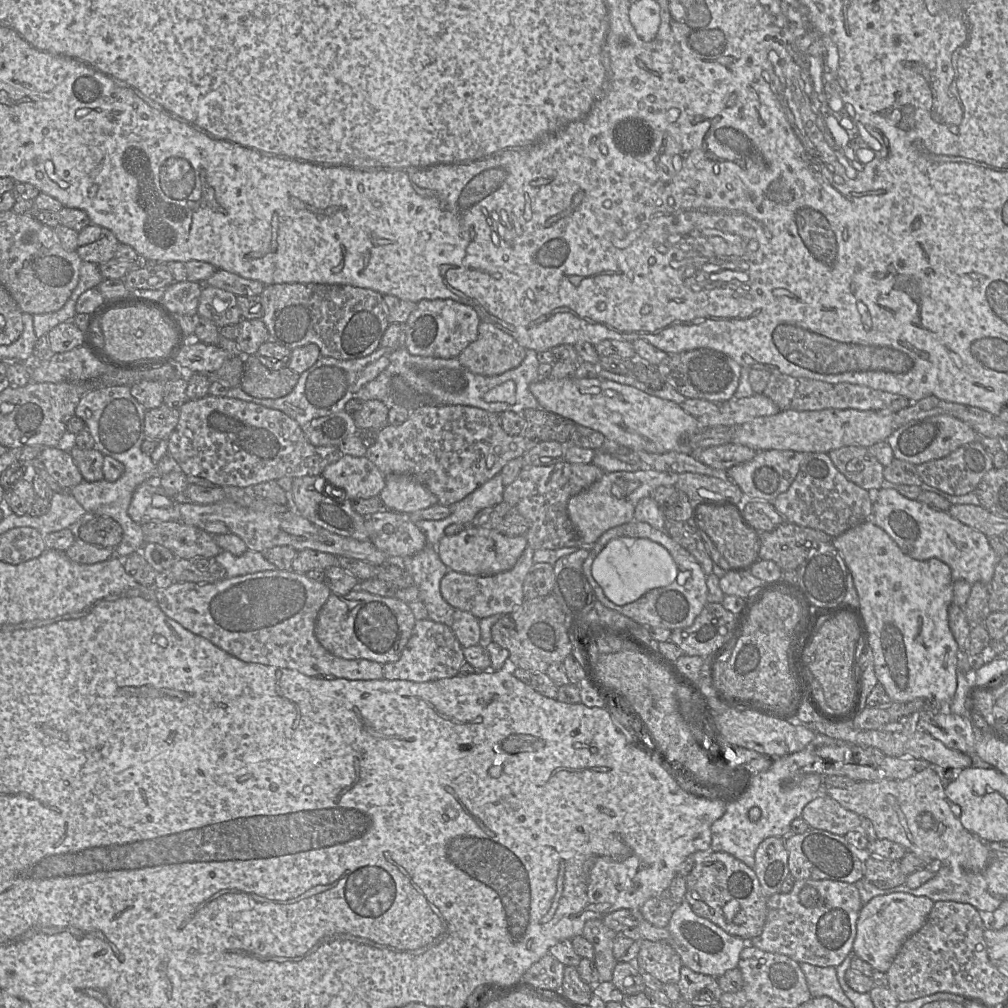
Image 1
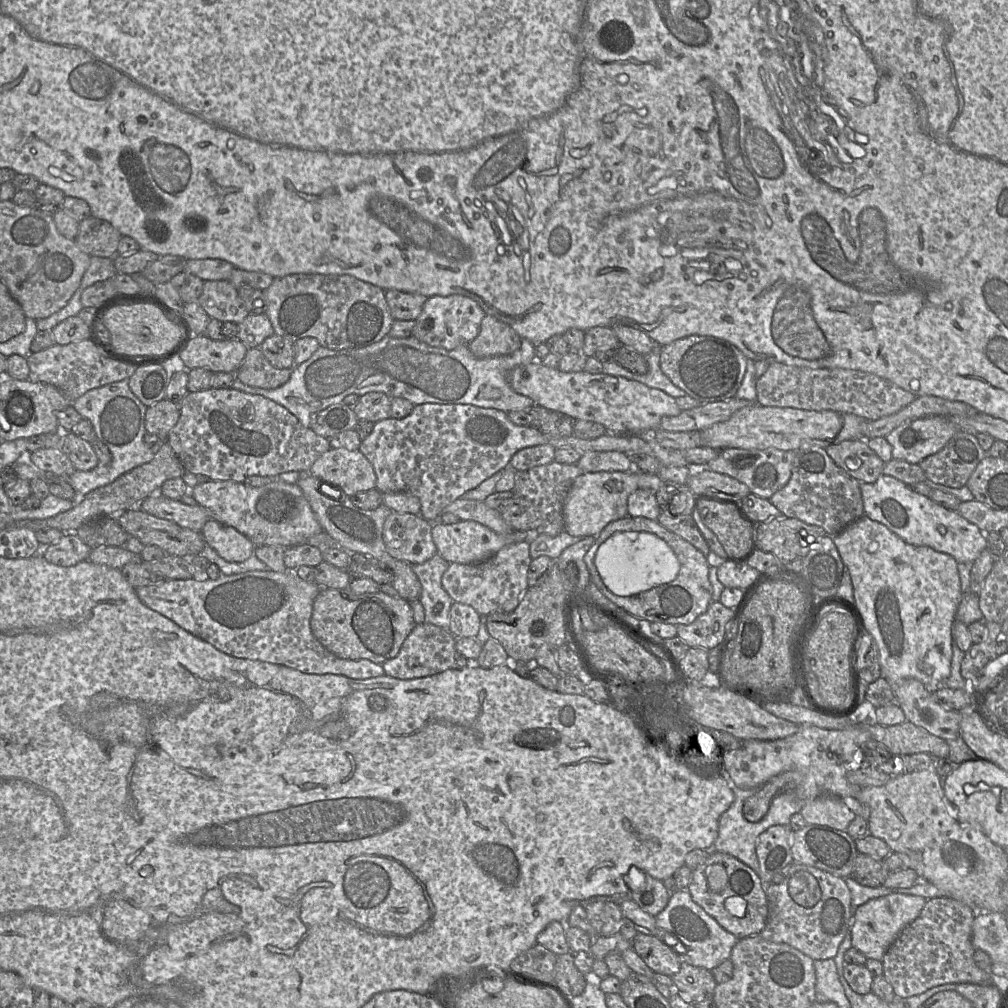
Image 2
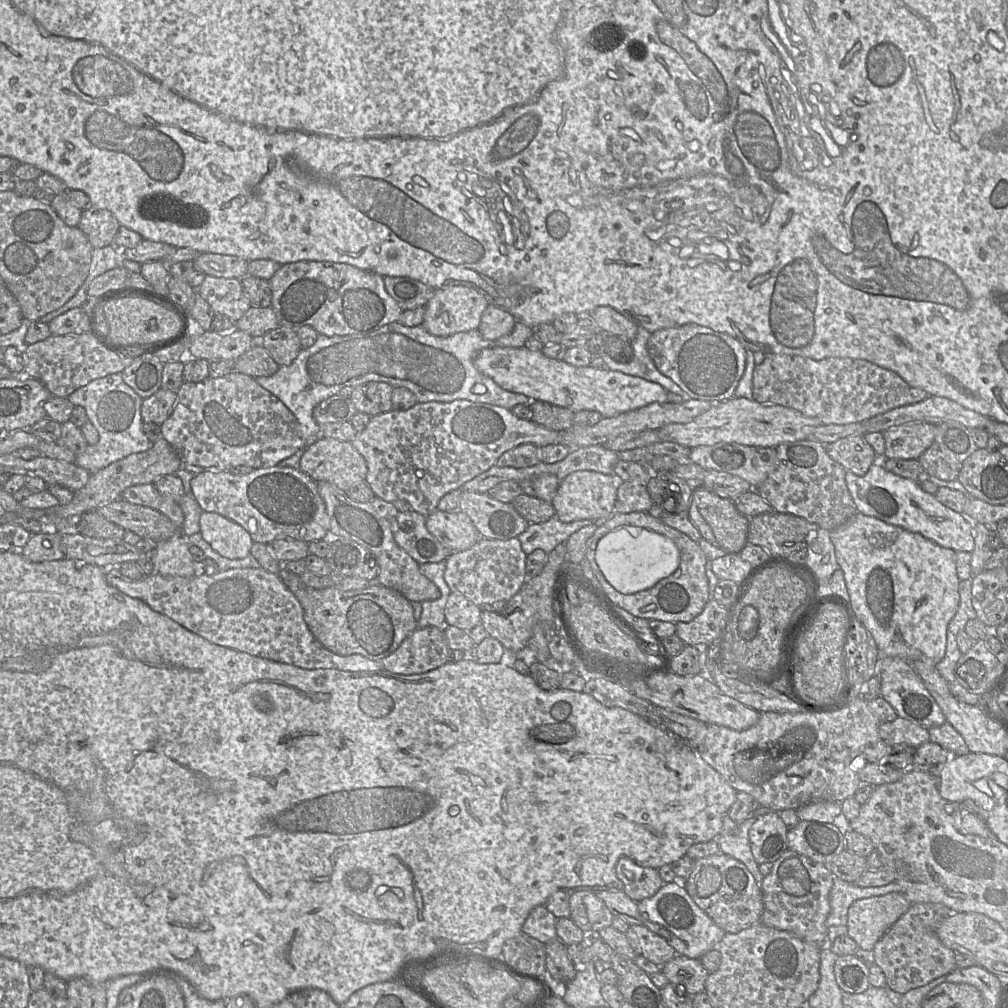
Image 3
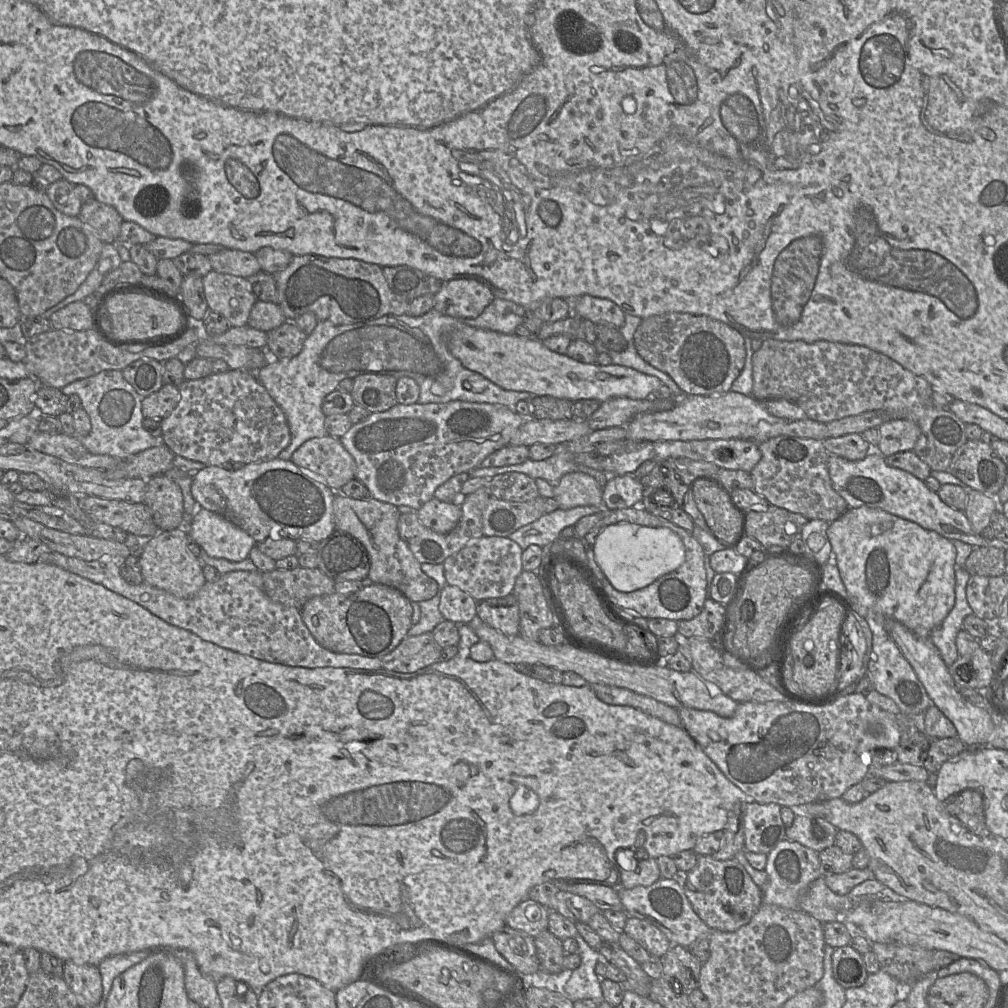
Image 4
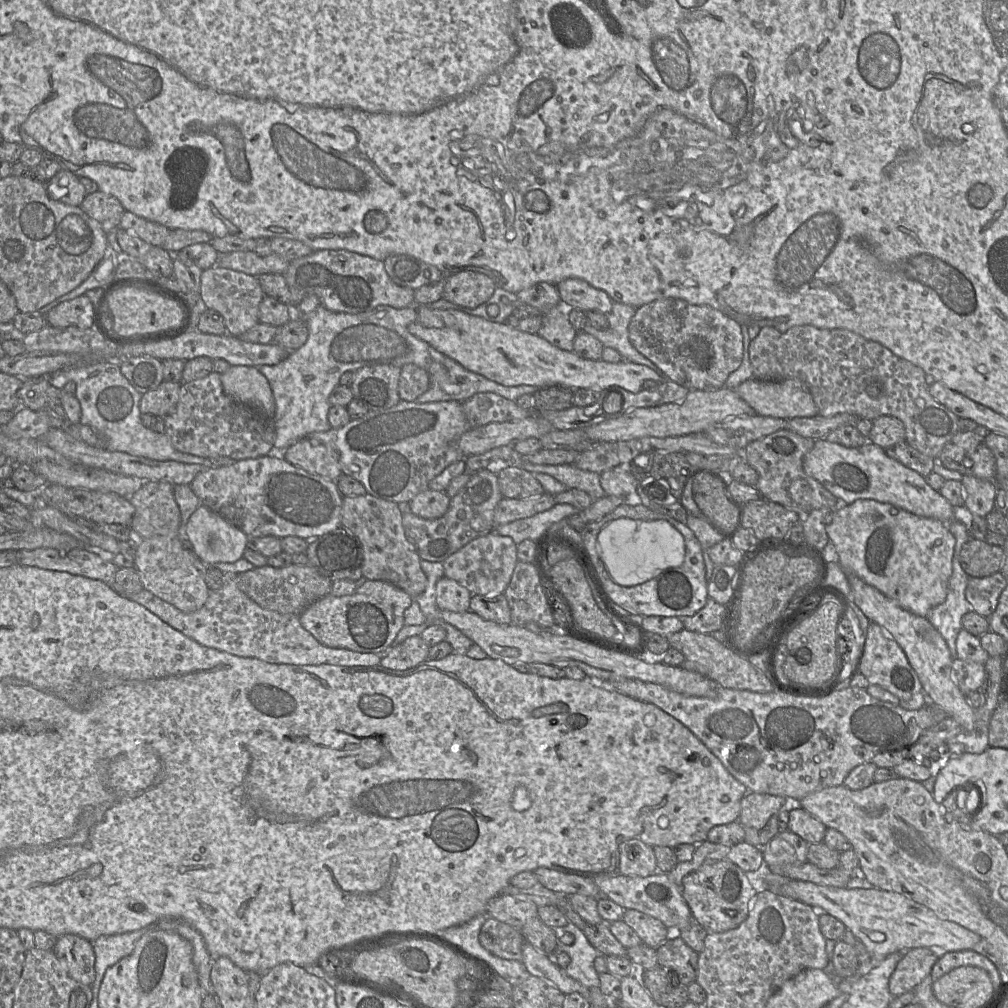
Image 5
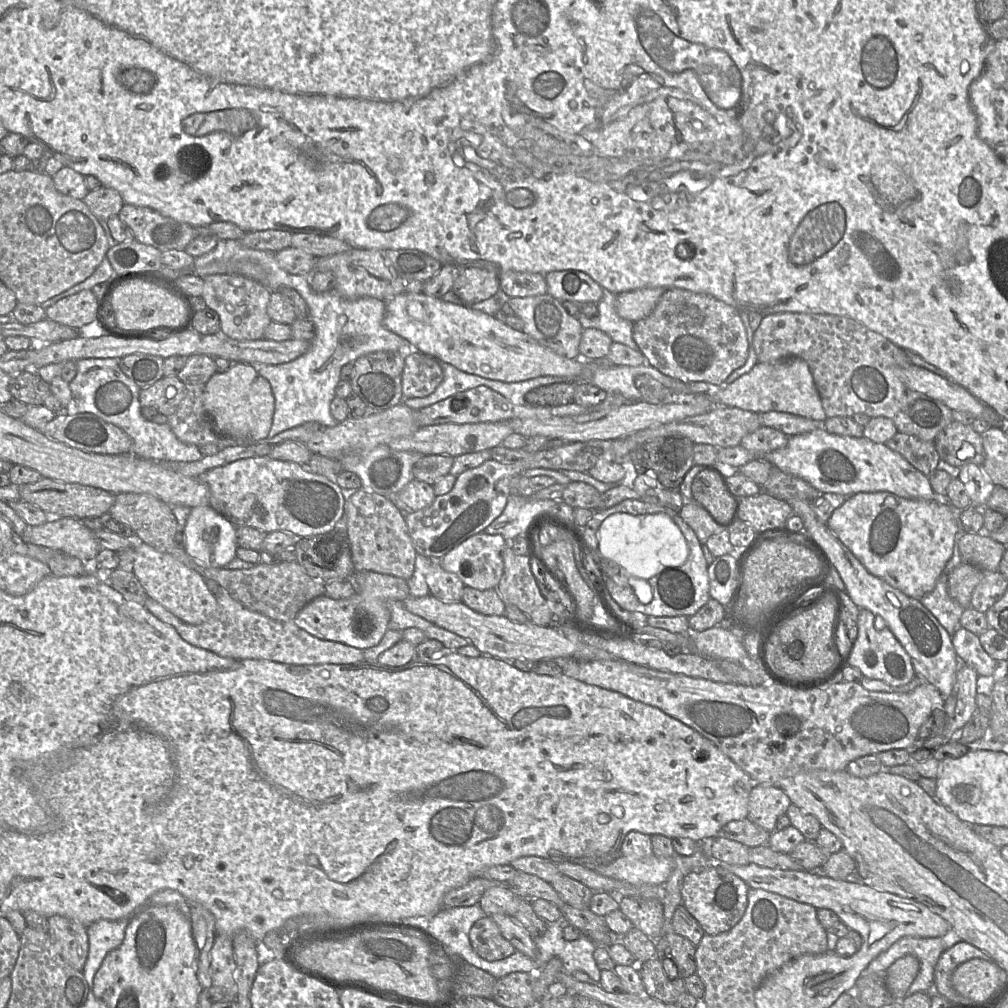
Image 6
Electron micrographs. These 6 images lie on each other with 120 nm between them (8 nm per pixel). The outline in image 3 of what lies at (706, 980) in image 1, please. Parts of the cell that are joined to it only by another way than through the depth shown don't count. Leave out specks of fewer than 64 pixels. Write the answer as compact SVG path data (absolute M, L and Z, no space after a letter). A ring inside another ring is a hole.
M677 954L661 967L661 971L672 985L677 985L677 993L694 996L705 992L705 983L709 972L699 959Z

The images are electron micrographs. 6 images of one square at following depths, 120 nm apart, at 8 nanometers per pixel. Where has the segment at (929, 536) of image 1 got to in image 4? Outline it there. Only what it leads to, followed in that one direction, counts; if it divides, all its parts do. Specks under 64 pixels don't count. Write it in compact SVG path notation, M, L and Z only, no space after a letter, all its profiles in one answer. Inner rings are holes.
M867 454L861 460L850 461L836 455L829 455L828 470L834 489L845 499L849 508L862 506L880 508L893 515L910 520L921 527L932 530L950 540L960 540L974 547L1002 545L998 540L988 540L974 531L964 511L946 504L924 482L913 474L889 466L885 456Z

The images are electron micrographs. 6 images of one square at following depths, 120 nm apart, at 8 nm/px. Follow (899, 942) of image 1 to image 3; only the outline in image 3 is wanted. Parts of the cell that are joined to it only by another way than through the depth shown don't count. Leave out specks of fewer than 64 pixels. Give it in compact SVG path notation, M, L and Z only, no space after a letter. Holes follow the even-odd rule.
M902 893L856 900L848 909L847 935L860 949L872 951L877 941L911 905Z

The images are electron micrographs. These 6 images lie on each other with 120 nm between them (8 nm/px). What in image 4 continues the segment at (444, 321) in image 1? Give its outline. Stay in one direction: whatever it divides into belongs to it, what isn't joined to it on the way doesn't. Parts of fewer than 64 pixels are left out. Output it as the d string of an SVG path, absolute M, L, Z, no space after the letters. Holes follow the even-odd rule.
M458 277L443 282L434 295L434 309L455 318L476 318L494 298L491 289L483 282Z

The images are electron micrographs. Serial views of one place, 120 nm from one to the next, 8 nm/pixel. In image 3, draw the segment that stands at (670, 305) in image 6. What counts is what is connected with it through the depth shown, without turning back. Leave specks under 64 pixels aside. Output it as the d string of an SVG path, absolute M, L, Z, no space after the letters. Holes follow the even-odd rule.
M693 323L652 332L647 342L647 350L657 369L681 387L690 398L711 402L725 401L734 396L746 365L746 348L738 339Z

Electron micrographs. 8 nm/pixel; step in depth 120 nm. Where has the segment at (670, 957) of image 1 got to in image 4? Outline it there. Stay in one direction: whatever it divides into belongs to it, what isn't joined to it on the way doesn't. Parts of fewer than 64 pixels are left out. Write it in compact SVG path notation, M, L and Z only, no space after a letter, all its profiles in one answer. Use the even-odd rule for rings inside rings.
M629 916L623 932L639 943L655 959L660 959L672 946L659 928L643 919Z

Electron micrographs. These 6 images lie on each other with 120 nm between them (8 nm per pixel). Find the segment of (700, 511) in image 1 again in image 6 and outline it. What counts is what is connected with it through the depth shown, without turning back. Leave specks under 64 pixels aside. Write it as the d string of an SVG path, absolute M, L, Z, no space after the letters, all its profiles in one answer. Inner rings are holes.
M704 468L694 477L691 491L693 499L704 507L716 522L726 528L732 523L736 508L719 474Z

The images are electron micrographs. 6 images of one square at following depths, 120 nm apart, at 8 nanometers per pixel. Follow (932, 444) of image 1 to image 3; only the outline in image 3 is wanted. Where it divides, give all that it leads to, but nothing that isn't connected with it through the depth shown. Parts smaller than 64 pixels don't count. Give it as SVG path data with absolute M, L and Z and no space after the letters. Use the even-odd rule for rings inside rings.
M926 422L906 423L883 432L886 458L918 459L933 443L936 425Z

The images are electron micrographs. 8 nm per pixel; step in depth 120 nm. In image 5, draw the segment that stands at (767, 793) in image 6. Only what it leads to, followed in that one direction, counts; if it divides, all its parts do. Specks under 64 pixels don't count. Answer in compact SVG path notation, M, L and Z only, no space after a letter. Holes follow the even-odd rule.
M747 791L747 794L741 800L741 812L739 822L745 831L745 842L758 848L763 848L774 838L779 830L779 812L781 809L790 811L788 799L782 796L762 794Z

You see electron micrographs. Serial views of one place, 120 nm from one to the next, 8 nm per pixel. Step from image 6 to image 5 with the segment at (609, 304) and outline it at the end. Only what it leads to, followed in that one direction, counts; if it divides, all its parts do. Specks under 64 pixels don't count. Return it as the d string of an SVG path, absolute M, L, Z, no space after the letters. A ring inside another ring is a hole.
M613 301L612 309L607 316L609 327L606 330L594 328L587 319L584 331L598 339L604 347L617 350L623 361L645 365L663 375L663 372L649 359L643 356L631 344L629 325L638 308Z

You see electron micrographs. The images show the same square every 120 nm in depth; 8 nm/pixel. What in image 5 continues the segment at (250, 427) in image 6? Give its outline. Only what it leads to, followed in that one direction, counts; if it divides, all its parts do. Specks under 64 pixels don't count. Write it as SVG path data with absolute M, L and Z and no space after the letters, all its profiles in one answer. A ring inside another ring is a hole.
M230 366L221 374L225 394L268 419L275 415L275 399L267 378L254 366Z

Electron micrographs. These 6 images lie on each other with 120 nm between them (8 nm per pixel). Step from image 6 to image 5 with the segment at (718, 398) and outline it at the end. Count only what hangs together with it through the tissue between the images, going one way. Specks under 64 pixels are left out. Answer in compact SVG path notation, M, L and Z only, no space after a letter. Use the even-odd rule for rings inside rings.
M753 377L733 390L759 416L789 420L819 414L808 387L799 379L766 381Z

